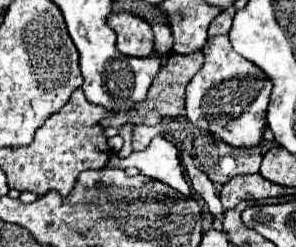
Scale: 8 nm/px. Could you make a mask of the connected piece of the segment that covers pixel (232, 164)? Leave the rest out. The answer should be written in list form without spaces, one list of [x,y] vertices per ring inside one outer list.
[[[197,134],[193,138],[191,156],[195,166],[209,176],[213,184],[225,184],[239,174],[259,172],[263,154],[259,148],[253,150],[233,150],[225,142],[213,138],[211,134]]]

